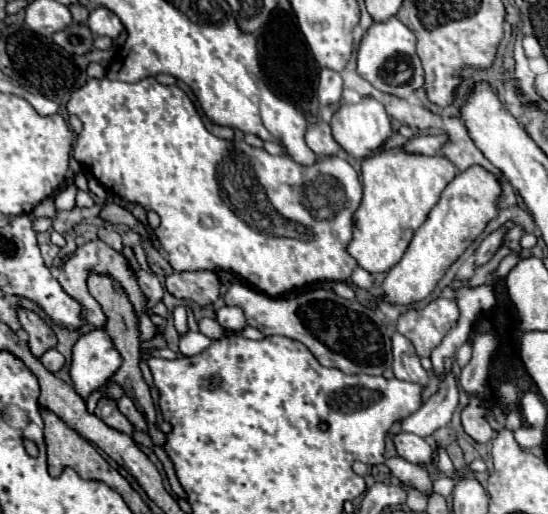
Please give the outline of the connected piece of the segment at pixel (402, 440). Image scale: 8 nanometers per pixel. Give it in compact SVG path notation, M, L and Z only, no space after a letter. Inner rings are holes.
M399 432L399 434L393 436L393 442L395 442L397 454L401 458L405 458L405 460L409 460L413 464L433 462L433 450L431 450L431 446L421 436Z

